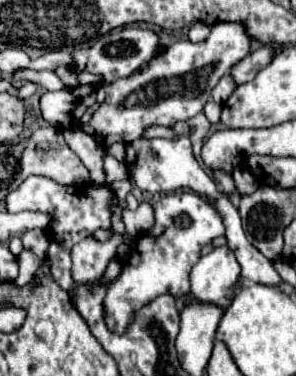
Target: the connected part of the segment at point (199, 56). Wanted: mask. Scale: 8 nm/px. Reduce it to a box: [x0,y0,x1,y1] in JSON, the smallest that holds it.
[79,23,251,147]

